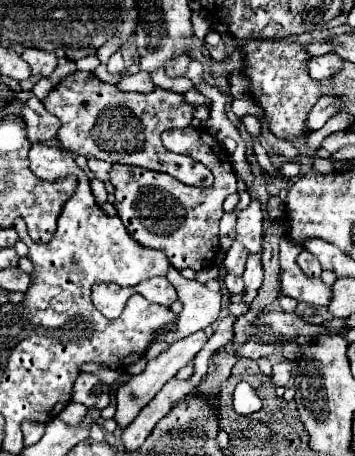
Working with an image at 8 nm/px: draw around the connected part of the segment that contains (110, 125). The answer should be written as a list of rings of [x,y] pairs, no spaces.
[[[74,72],[48,92],[44,106],[60,120],[56,138],[62,148],[72,154],[94,156],[110,164],[128,164],[166,172],[190,186],[212,186],[214,182],[212,172],[206,166],[188,156],[172,154],[160,140],[164,130],[184,128],[192,122],[194,106],[184,102],[180,94],[162,88],[156,88],[150,94],[120,92],[90,72]]]

